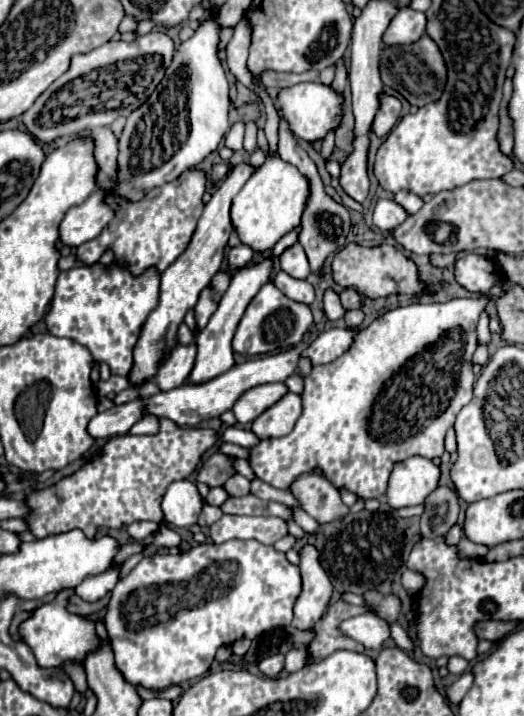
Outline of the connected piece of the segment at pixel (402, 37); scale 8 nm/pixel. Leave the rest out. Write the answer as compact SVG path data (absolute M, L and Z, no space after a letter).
M404 7L390 21L390 25L384 33L384 43L408 45L412 41L418 41L424 35L424 29L426 29L426 15L410 9L410 7Z

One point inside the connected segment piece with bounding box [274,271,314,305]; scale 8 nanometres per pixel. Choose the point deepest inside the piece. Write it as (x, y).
(301, 291)

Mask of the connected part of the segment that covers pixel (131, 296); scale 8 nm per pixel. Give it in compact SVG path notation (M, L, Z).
M96 263L96 265L62 271L56 283L56 293L50 303L50 311L46 315L48 331L56 337L68 337L68 339L78 341L92 353L92 357L98 363L106 361L108 365L112 365L110 369L114 375L128 375L128 369L132 365L132 347L136 343L136 337L140 335L140 329L148 313L158 303L158 285L160 285L160 275L156 273L156 269L148 269L148 273L142 273L140 277L132 277L124 267L118 267L116 263L110 269L104 269L100 263Z

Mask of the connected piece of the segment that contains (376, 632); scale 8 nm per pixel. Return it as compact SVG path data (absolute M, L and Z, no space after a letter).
M374 613L356 615L348 621L344 621L340 625L340 629L344 631L346 637L360 641L366 649L380 649L382 643L390 637L388 623Z

